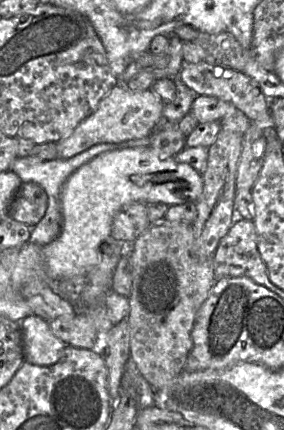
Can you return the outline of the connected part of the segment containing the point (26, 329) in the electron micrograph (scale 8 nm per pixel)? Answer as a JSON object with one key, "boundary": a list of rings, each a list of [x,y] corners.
{"boundary":[[[30,315],[21,322],[21,331],[26,361],[50,366],[61,359],[67,344],[52,332],[49,321]]]}

